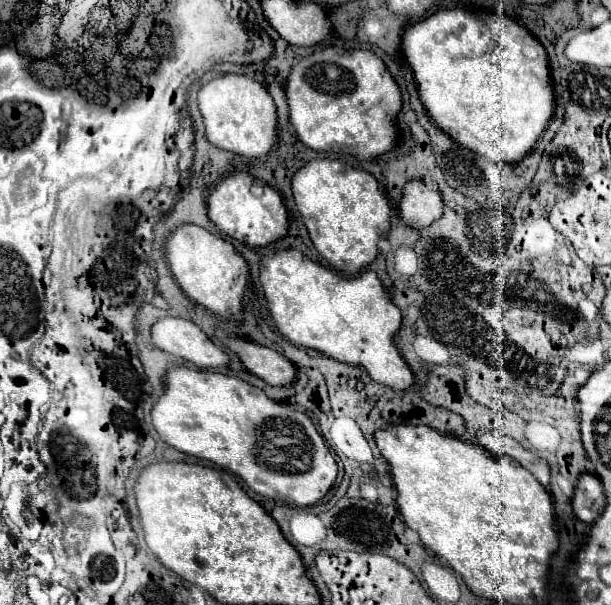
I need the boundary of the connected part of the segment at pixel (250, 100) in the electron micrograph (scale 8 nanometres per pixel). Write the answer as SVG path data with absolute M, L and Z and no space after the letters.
M222 75L206 83L198 93L198 107L204 117L206 135L212 145L218 149L242 155L264 159L278 145L276 135L276 105L266 91L266 87L246 75Z

